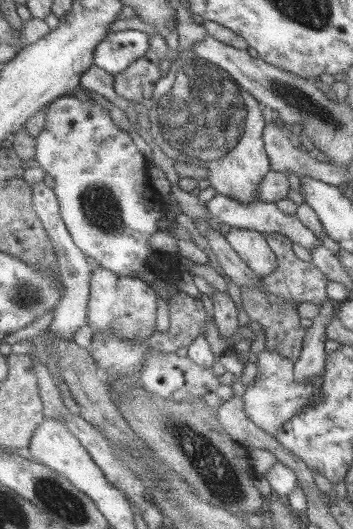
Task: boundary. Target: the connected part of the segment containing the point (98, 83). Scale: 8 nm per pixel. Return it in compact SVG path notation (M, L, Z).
M92 65L92 67L84 73L83 77L80 77L79 88L94 91L119 109L128 109L128 107L133 105L133 102L121 95L118 95L118 92L115 90L114 83L114 74L101 69L98 65Z

